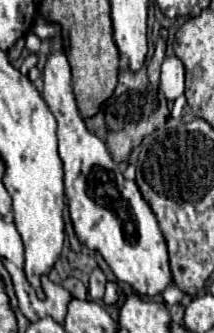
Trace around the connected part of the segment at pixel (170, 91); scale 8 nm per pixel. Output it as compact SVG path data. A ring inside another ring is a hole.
M177 56L165 58L163 66L161 66L161 84L159 90L165 94L165 98L169 102L173 102L175 98L179 98L183 94L185 88L185 68L181 64L181 60Z

